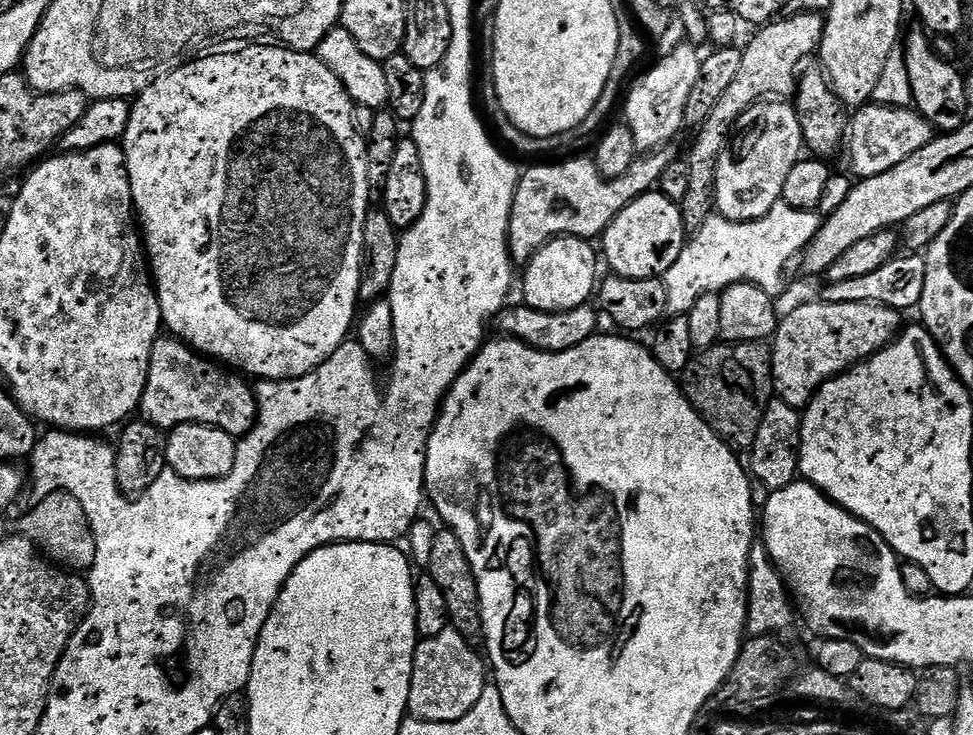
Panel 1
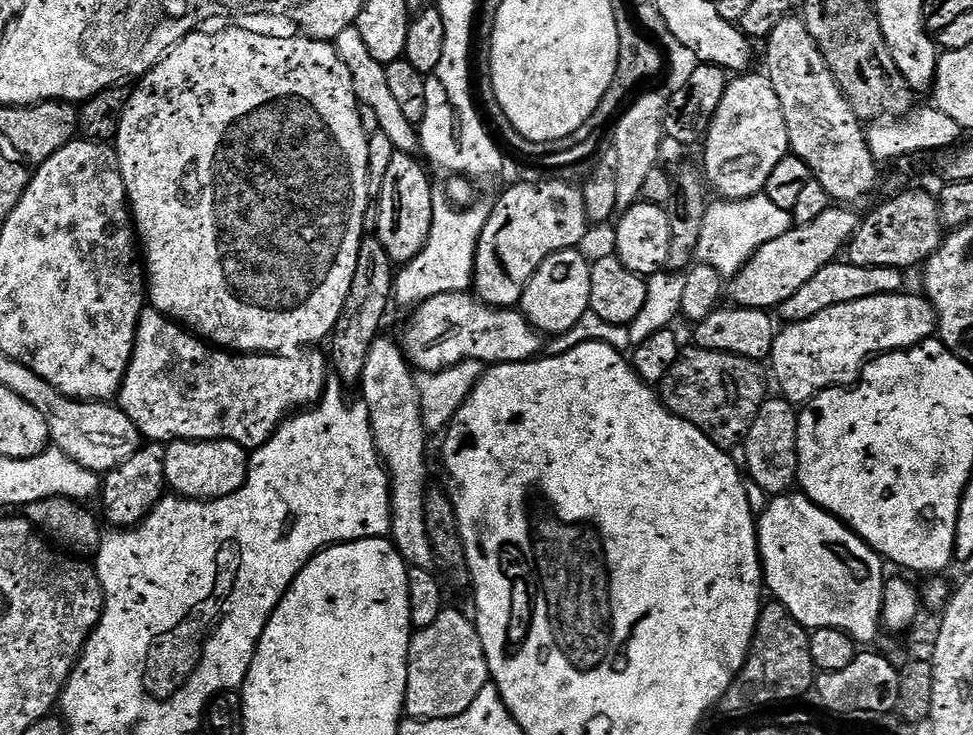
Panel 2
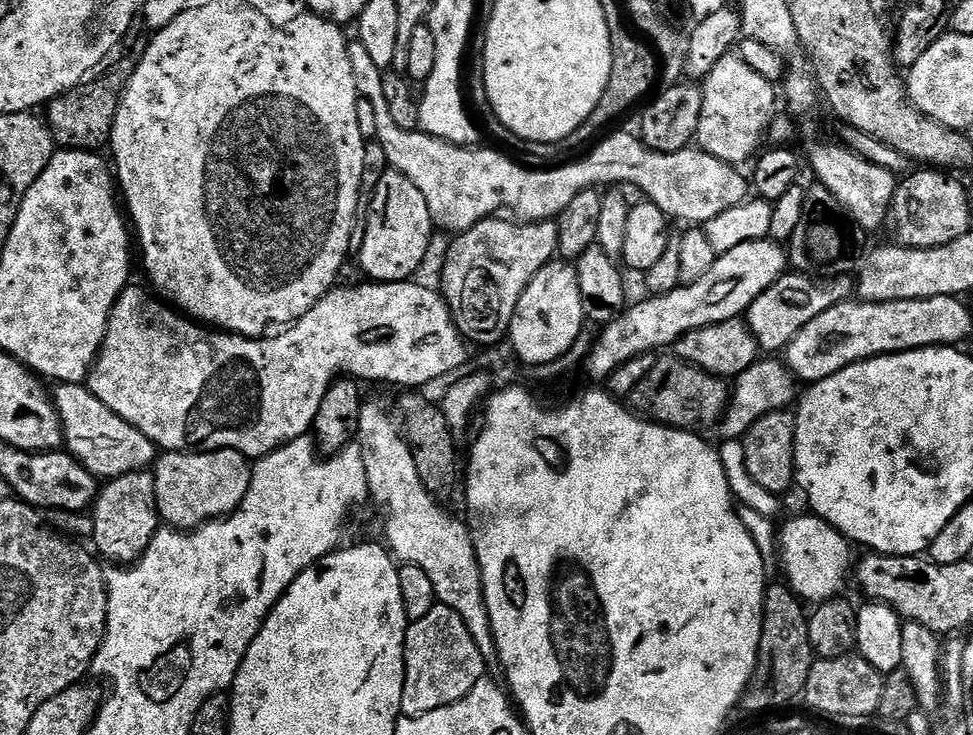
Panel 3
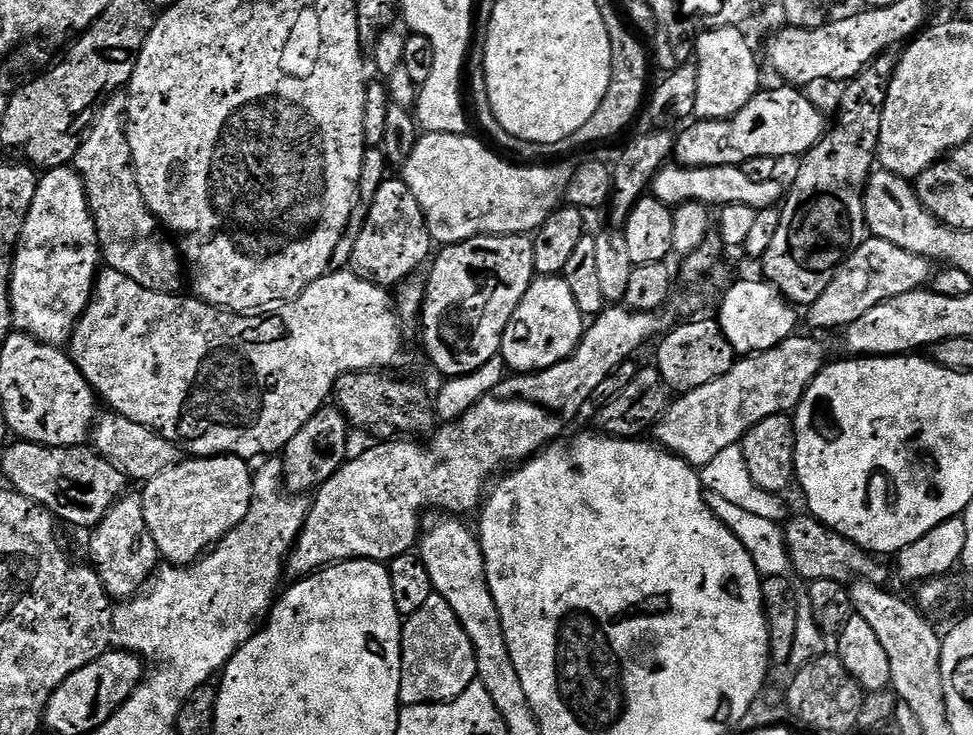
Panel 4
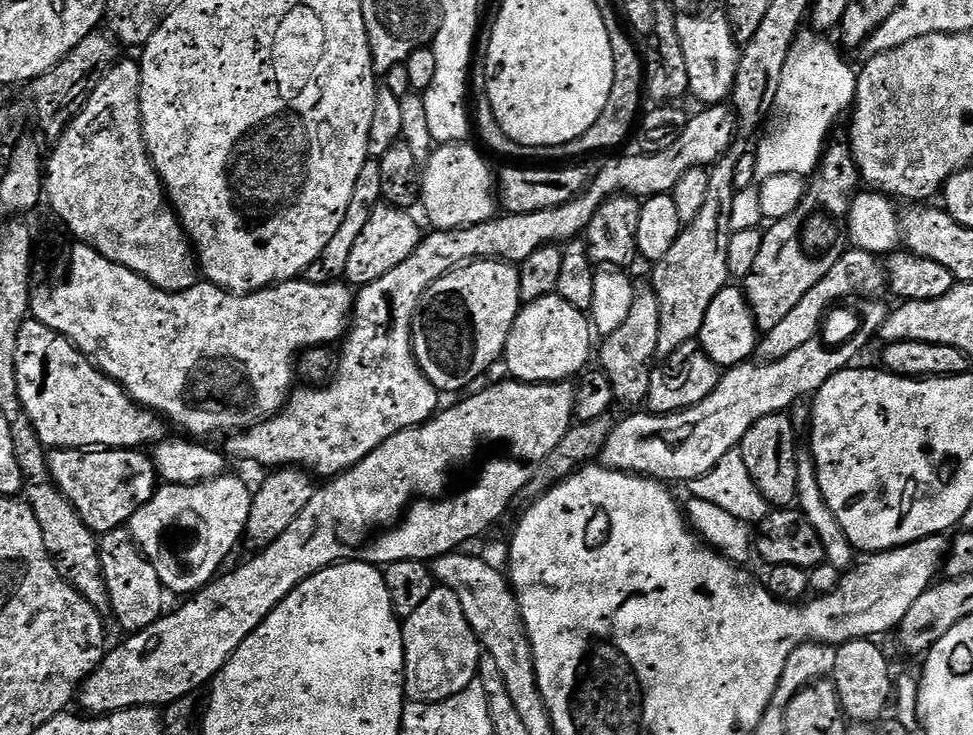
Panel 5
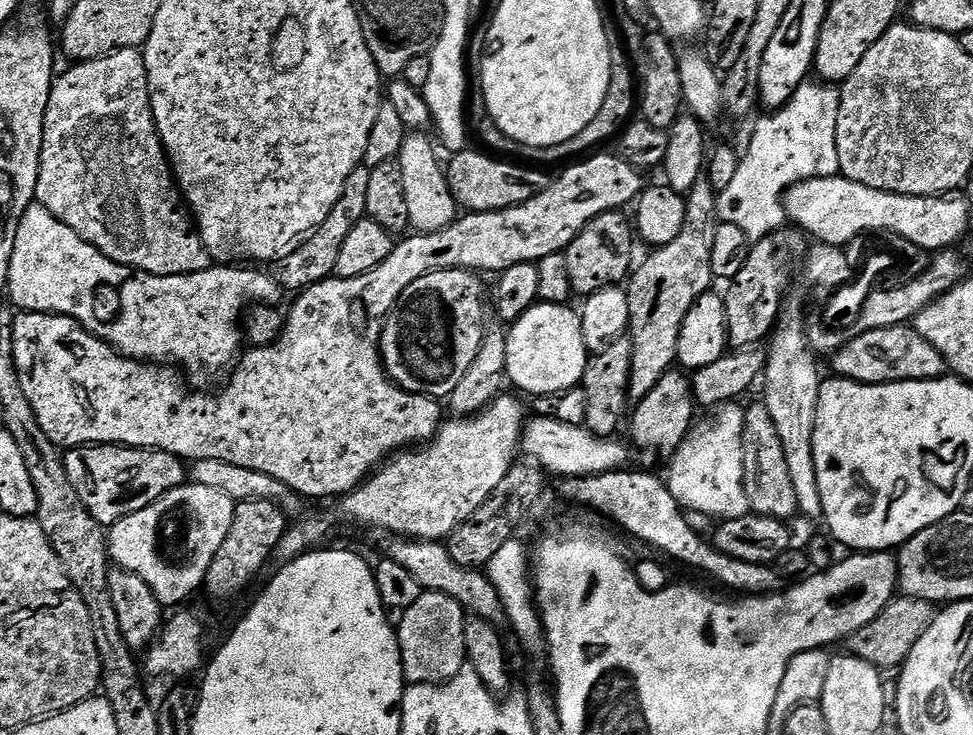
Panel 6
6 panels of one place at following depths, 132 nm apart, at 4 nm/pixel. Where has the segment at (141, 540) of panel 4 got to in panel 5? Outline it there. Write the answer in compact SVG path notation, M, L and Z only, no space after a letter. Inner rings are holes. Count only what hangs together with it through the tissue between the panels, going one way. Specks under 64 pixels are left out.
M127 527L103 533L99 541L102 574L106 582L106 600L112 603L112 612L116 615L117 622L128 634L150 627L166 612L166 589L158 578L158 570L154 570L154 566L150 566L148 559L140 553Z

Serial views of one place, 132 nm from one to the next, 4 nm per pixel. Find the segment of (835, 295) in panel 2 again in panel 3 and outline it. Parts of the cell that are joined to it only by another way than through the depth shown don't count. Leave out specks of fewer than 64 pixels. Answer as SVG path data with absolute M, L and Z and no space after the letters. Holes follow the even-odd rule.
M785 274L748 307L746 323L765 353L780 354L787 349L798 330L802 330L802 326L814 322L818 314L830 310L834 305L851 301L853 296L854 280L851 275L834 276L827 282L821 282L811 276Z

